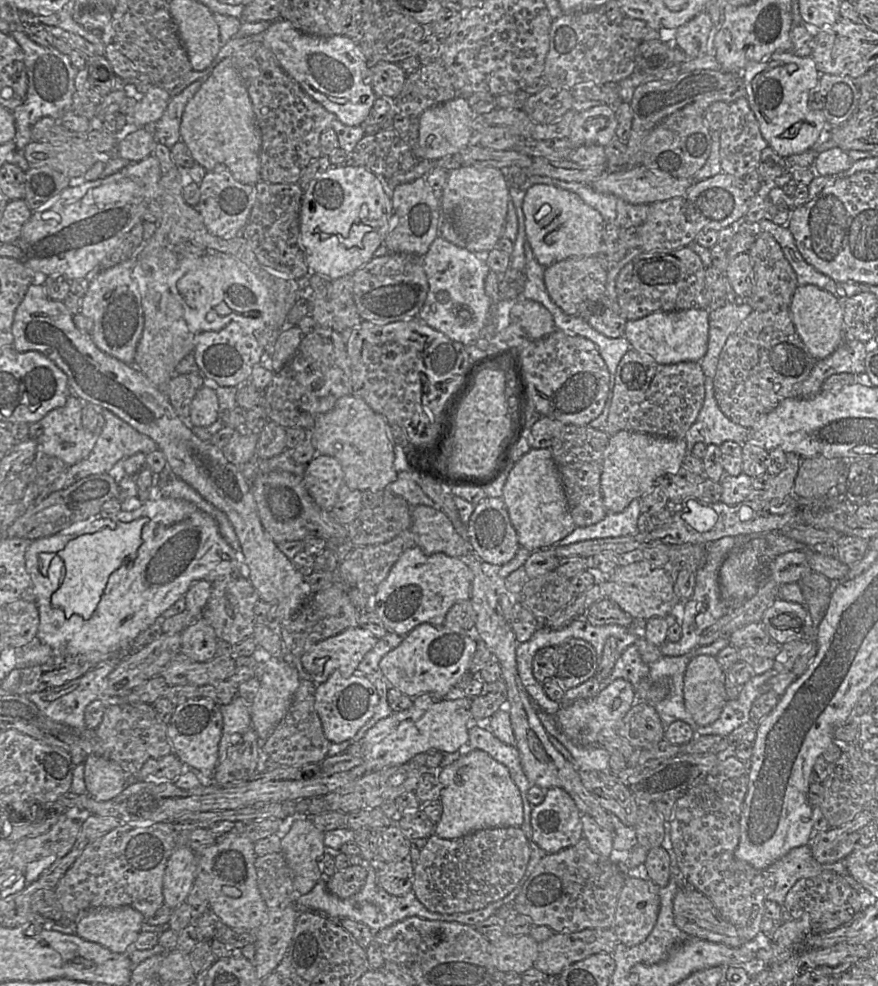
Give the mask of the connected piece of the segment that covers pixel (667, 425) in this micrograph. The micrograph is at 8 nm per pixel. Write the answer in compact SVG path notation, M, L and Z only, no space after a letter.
M630 348L615 374L605 432L611 437L621 430L669 439L685 439L704 401L704 374L699 362L660 364Z

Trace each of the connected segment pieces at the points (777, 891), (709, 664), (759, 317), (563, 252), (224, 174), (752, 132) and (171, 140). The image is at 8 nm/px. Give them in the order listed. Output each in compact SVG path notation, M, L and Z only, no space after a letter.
M809 844L791 849L766 869L775 877L773 887L765 886L766 899L783 905L788 891L800 879L819 875L824 870L833 871L843 877L850 875L843 860L831 864L821 864L812 855Z
M697 655L684 675L684 702L695 722L707 726L715 722L728 701L725 673L715 656Z
M753 310L728 337L719 354L713 380L717 404L728 419L750 429L783 400L799 397L799 388L808 378L817 361L801 340L789 310Z
M534 184L526 190L522 208L526 241L540 265L548 267L570 257L597 254L603 242L604 219L576 193L554 185Z
M216 164L212 171L206 172L199 187L200 199L196 208L207 230L224 239L241 234L255 202L255 186L237 181L226 165Z
M741 97L730 103L727 119L720 130L721 173L743 178L758 168L762 152L766 147L768 144L760 132L759 123L747 99Z
M203 77L195 81L182 93L171 98L163 116L155 123L156 142L171 148L181 140L180 125L185 107L207 79Z

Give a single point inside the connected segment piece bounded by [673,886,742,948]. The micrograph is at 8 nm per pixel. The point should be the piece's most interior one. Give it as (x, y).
(695, 915)

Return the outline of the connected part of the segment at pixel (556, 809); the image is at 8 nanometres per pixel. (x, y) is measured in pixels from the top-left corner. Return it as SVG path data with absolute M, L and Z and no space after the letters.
M550 787L544 800L531 812L534 841L547 854L575 845L583 837L581 812L573 798L560 787Z

